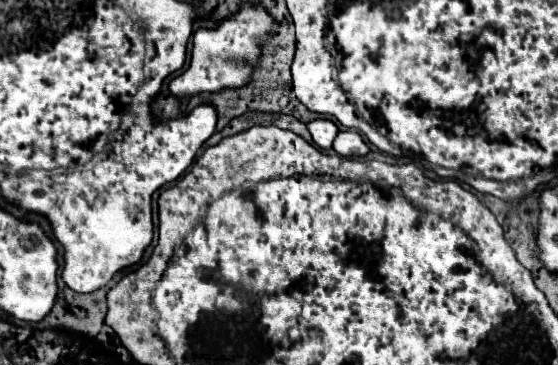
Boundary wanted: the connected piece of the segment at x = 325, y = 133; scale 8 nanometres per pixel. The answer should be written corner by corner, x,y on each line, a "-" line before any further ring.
318,118
318,120
308,122
308,130
312,130
310,132
312,140
322,150
330,150
334,138
338,136
338,126
332,120
326,120
326,118

